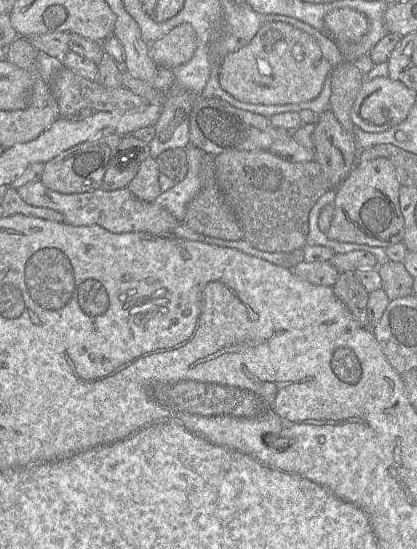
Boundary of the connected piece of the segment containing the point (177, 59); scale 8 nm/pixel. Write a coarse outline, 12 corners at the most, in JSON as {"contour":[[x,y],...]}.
{"contour":[[184,23],[149,44],[157,67],[187,63],[196,32]]}

